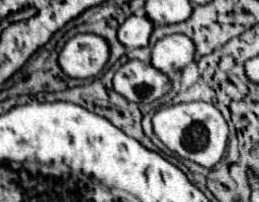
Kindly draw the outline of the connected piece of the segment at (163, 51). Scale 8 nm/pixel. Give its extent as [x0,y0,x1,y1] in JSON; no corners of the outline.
[150,35,194,73]

